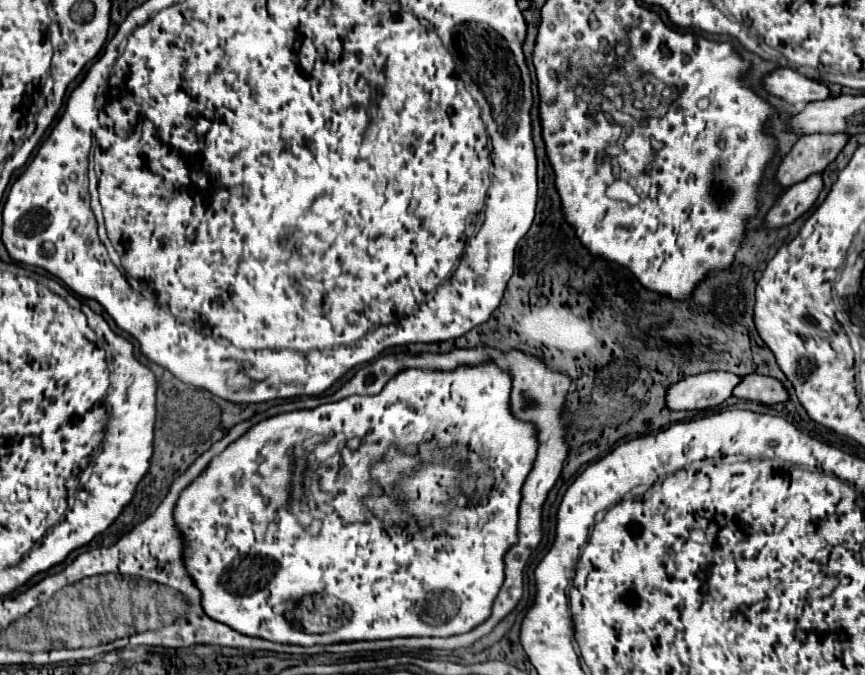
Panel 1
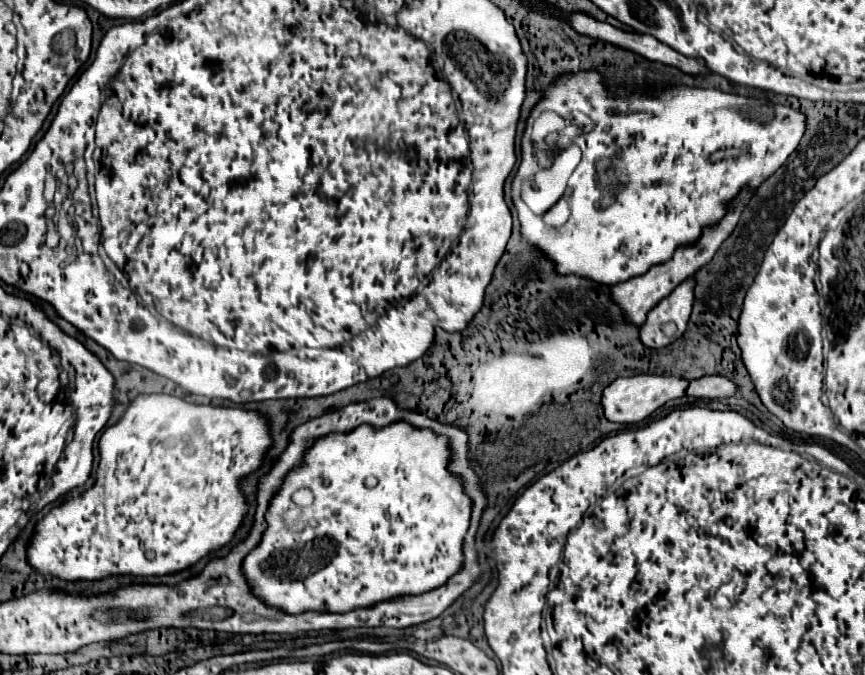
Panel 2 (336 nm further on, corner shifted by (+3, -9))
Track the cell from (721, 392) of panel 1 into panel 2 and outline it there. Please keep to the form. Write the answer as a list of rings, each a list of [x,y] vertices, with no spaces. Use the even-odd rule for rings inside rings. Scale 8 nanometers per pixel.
[[[637,374],[629,378],[617,378],[603,390],[603,410],[611,422],[617,424],[637,424],[649,418],[657,408],[665,402],[681,398],[687,394],[689,380],[675,378],[675,376],[655,376],[655,374]]]

